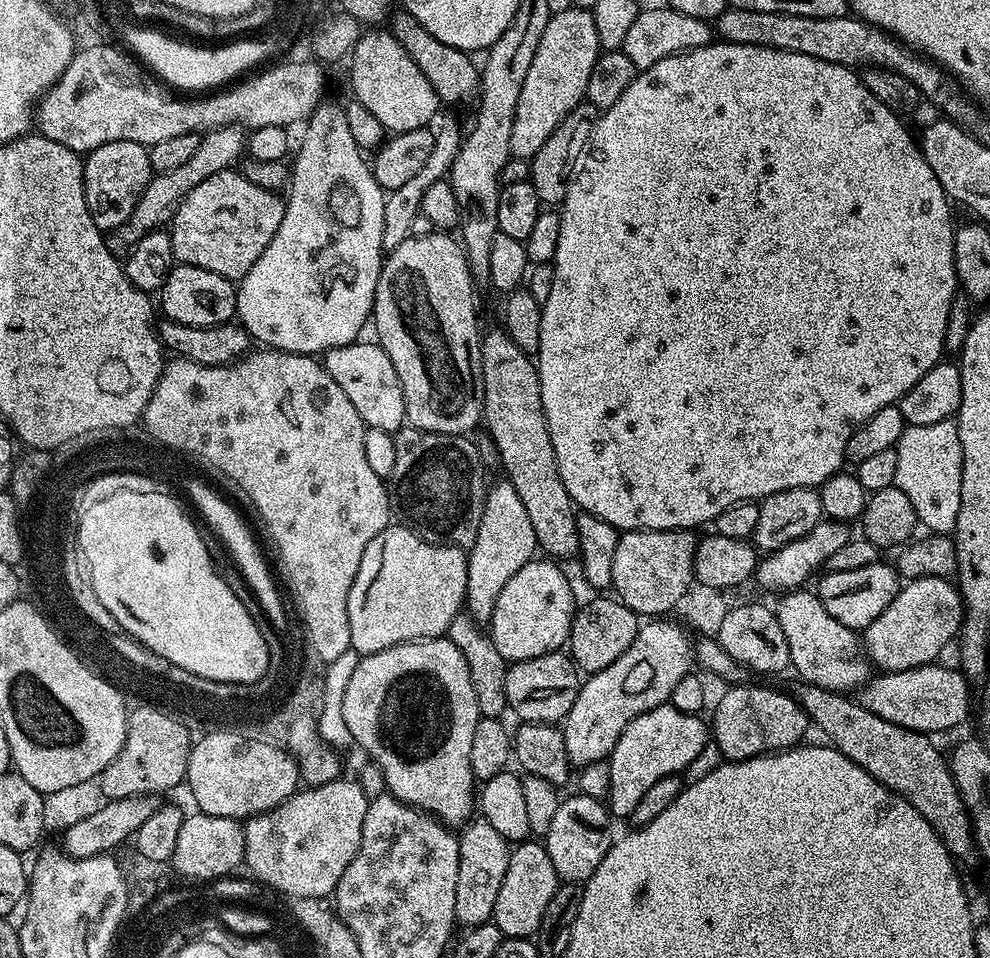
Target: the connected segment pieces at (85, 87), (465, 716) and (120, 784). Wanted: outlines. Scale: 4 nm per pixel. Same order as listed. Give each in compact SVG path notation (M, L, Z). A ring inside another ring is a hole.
M92 44L89 48L81 47L77 51L72 57L70 66L66 66L66 70L58 78L58 82L54 82L54 86L40 97L34 108L34 124L39 135L81 154L92 152L106 142L138 142L151 146L163 142L166 138L179 138L182 134L213 132L216 128L224 128L228 124L239 124L245 130L262 126L293 126L292 124L298 123L299 120L300 123L307 121L312 111L325 99L322 70L324 68L319 63L308 60L280 64L277 68L272 68L269 72L246 81L245 84L237 83L232 86L237 88L229 87L215 94L201 95L204 96L201 100L179 100L178 97L171 96L176 94L159 83L143 84L140 81L141 65L123 47L115 48L112 44Z
M447 638L435 640L413 640L407 644L396 644L381 652L369 656L360 656L358 666L354 666L354 674L350 674L350 682L346 682L346 694L342 694L342 718L346 718L346 730L350 730L352 744L365 752L367 759L382 770L382 778L386 780L387 795L409 804L412 808L429 813L445 826L463 825L473 815L474 797L478 792L478 781L470 770L470 745L474 738L474 726L482 719L478 710L478 698L474 698L474 686L470 682L470 670L466 670L466 658L462 658L462 650L454 646Z
M157 708L134 710L134 714L128 719L128 728L126 729L126 742L122 750L102 770L98 777L100 792L104 795L105 801L117 800L118 798L134 798L135 796L155 796L165 794L171 788L176 788L185 783L188 774L188 755L194 743L193 737L188 737L188 732L182 725L176 721L175 715L160 711Z

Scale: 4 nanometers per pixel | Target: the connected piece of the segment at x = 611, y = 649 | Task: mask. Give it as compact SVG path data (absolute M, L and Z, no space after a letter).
M604 594L589 604L581 603L572 617L572 629L568 635L567 651L581 673L591 674L606 670L610 662L618 662L626 650L630 650L630 642L638 634L642 620L635 612L631 612L623 602L615 598L607 600Z

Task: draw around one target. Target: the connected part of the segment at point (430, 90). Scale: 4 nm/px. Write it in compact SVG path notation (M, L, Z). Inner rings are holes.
M380 30L365 31L351 50L351 95L358 102L362 102L362 106L366 106L366 110L371 110L374 118L378 118L378 122L382 122L382 126L389 133L395 134L406 130L423 128L433 120L441 107L440 99L436 96L434 86L430 86L430 82L426 82L426 74L422 74L422 70L418 70L417 64L414 63L414 58L410 58L410 54L406 54L406 50L402 50L400 43L392 37L391 31L376 31Z

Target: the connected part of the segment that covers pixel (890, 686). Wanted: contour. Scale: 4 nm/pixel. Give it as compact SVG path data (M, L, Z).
M944 662L923 664L901 672L876 674L858 692L858 702L866 710L915 732L948 732L968 716L972 708L969 677L959 667L947 668Z

